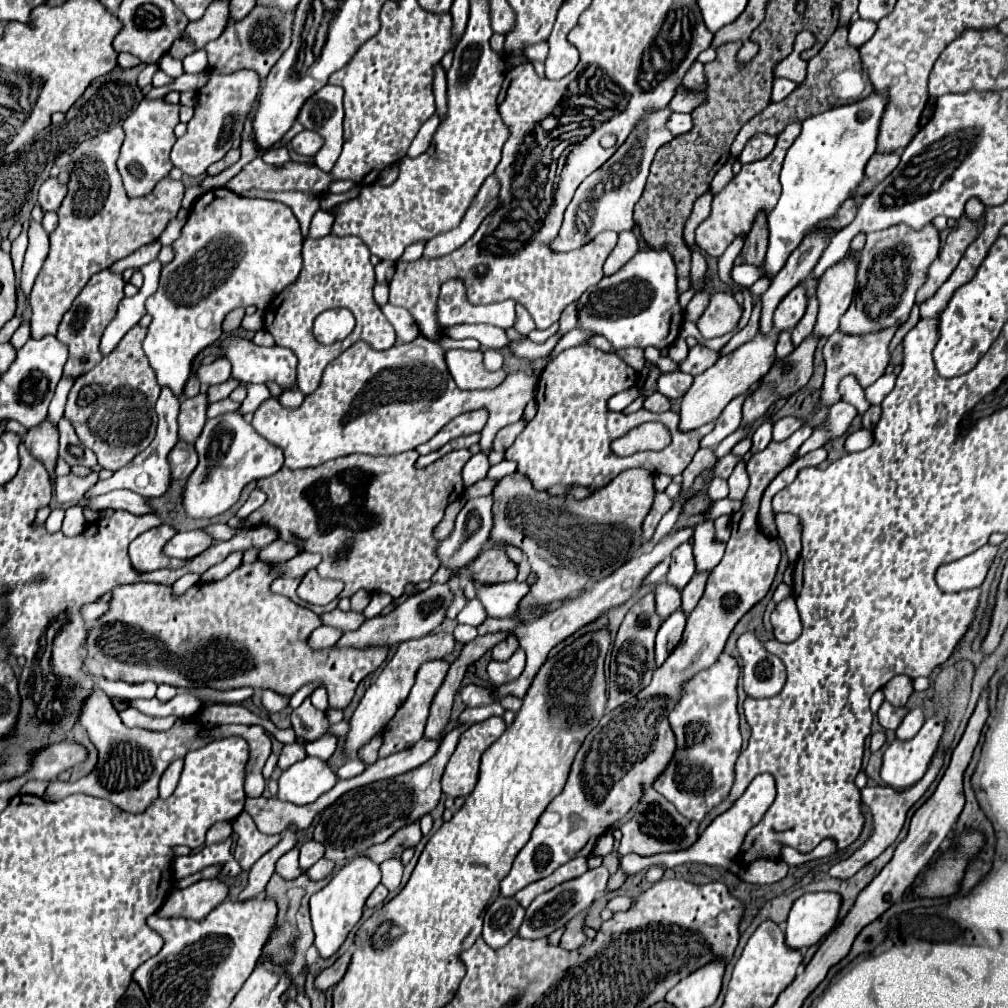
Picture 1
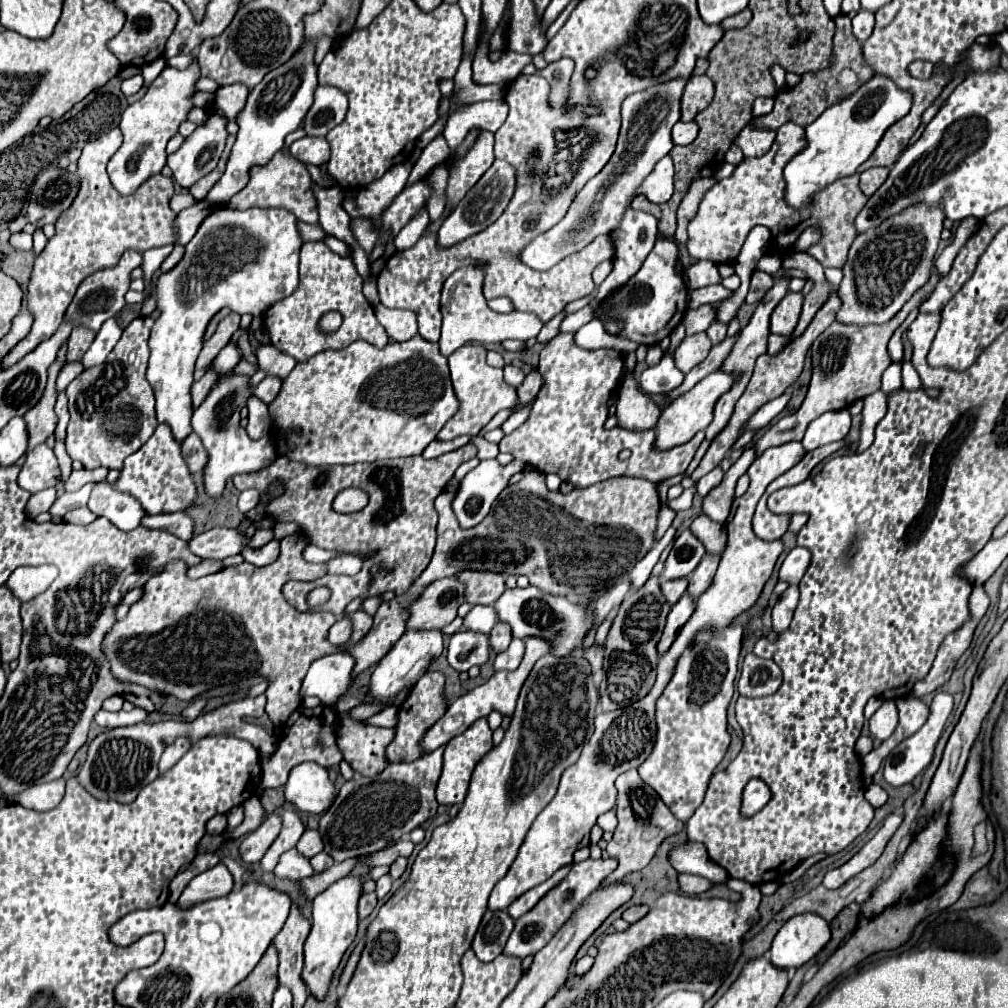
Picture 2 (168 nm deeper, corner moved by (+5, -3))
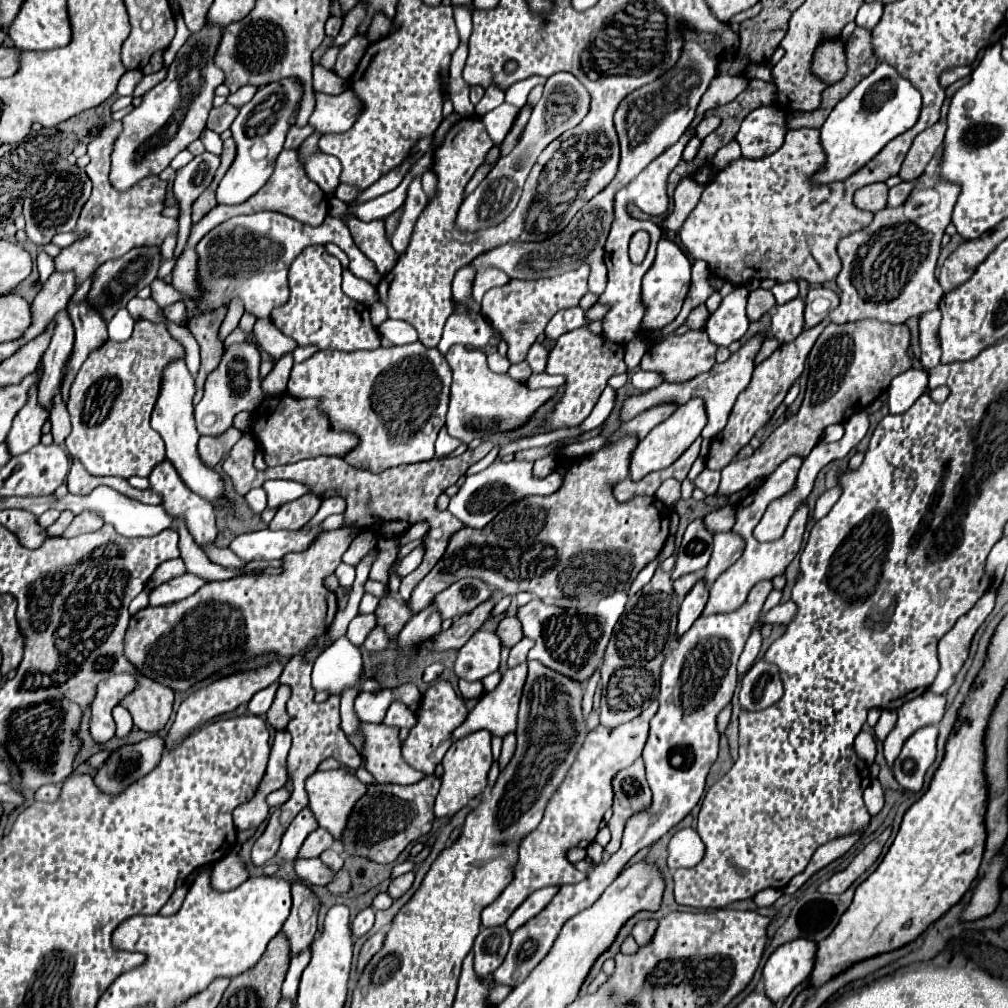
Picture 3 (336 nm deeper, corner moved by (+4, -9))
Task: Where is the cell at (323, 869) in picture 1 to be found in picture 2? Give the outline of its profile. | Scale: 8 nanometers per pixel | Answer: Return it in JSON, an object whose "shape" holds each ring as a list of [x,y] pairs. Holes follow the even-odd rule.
{"shape":[[[322,851],[322,853],[314,855],[314,857],[310,859],[310,863],[312,863],[312,867],[314,867],[314,871],[316,871],[316,873],[322,873],[324,869],[328,869],[328,867],[332,867],[332,865],[334,865],[334,859],[332,859],[332,857],[328,857],[328,855]]]}

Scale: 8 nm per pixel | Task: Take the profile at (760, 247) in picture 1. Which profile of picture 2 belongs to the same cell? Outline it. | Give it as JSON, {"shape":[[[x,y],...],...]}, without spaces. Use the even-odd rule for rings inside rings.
{"shape":[[[754,271],[752,273],[752,281],[750,281],[750,291],[748,291],[748,297],[746,297],[746,303],[752,305],[752,303],[758,303],[766,291],[774,285],[774,279],[772,275],[768,273],[762,273],[762,271]]]}

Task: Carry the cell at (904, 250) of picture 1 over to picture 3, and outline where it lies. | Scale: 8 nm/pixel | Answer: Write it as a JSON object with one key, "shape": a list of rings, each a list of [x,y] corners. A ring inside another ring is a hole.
{"shape":[[[937,149],[933,161],[929,161],[921,183],[913,193],[909,195],[909,201],[897,209],[881,209],[875,213],[873,223],[857,233],[851,233],[849,237],[839,241],[839,257],[843,261],[843,269],[837,275],[837,287],[839,287],[839,307],[829,313],[829,319],[833,323],[851,323],[861,319],[877,319],[885,323],[905,323],[909,317],[917,317],[921,313],[937,309],[943,291],[935,277],[935,265],[941,251],[941,237],[945,233],[945,227],[951,223],[953,205],[959,197],[959,185],[941,181],[937,177],[937,165],[941,161],[941,149]]]}

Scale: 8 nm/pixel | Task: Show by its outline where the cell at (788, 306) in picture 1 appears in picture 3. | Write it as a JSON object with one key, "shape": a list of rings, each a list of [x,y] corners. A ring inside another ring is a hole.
{"shape":[[[799,297],[775,309],[771,317],[771,333],[781,345],[795,341],[803,331],[803,309],[805,303]]]}

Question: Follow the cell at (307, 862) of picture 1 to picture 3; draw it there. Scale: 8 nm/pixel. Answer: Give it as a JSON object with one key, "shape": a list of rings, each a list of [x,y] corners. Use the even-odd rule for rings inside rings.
{"shape":[[[315,829],[303,843],[299,857],[303,859],[311,859],[311,857],[319,857],[323,851],[327,851],[329,847],[333,847],[333,837],[325,831],[325,829]]]}

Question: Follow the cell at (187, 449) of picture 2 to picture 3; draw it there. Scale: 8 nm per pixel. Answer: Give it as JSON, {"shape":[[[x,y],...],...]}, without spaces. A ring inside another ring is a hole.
{"shape":[[[231,427],[229,431],[225,431],[221,437],[201,437],[199,439],[199,445],[197,445],[197,451],[199,451],[199,457],[201,461],[207,465],[207,467],[215,467],[223,455],[227,455],[231,451],[231,447],[241,439],[241,431]]]}

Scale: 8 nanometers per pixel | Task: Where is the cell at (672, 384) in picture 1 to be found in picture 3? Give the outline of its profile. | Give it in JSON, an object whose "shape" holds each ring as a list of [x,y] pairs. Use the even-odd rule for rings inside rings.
{"shape":[[[635,371],[633,377],[631,377],[631,383],[633,387],[637,387],[639,391],[651,391],[655,387],[659,387],[661,383],[665,383],[663,375],[661,373],[647,373],[647,371]]]}

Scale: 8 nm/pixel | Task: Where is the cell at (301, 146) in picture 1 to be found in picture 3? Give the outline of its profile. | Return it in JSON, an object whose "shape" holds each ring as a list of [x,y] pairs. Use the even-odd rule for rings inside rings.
{"shape":[[[313,133],[303,141],[303,145],[299,147],[299,161],[305,165],[311,181],[315,181],[325,193],[333,193],[339,185],[341,163],[337,157],[327,155],[319,149],[319,137],[319,133]]]}

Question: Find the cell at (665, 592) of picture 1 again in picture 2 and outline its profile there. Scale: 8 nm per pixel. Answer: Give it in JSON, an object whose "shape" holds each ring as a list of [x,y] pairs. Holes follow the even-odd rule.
{"shape":[[[674,579],[674,581],[662,581],[662,593],[666,595],[668,603],[674,605],[684,593],[686,593],[686,587],[688,587],[688,579]]]}

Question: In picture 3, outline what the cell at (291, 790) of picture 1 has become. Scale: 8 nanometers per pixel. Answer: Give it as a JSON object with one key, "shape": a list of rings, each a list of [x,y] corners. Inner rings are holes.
{"shape":[[[335,769],[335,771],[315,771],[311,777],[305,781],[305,791],[309,797],[309,809],[315,815],[319,827],[327,829],[335,839],[341,837],[347,817],[361,793],[365,793],[365,783],[361,783],[351,771],[347,769]]]}

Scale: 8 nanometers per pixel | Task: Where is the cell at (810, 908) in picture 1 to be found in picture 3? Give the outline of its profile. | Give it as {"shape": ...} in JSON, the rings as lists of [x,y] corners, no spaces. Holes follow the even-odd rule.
{"shape":[[[805,937],[779,945],[763,967],[765,993],[771,1001],[787,997],[799,983],[803,983],[815,965],[817,943]]]}

